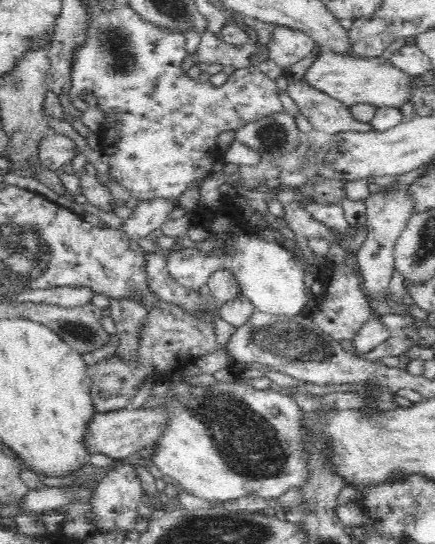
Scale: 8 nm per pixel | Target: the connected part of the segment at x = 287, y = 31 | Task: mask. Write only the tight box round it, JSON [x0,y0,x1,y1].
[268,26,315,69]

